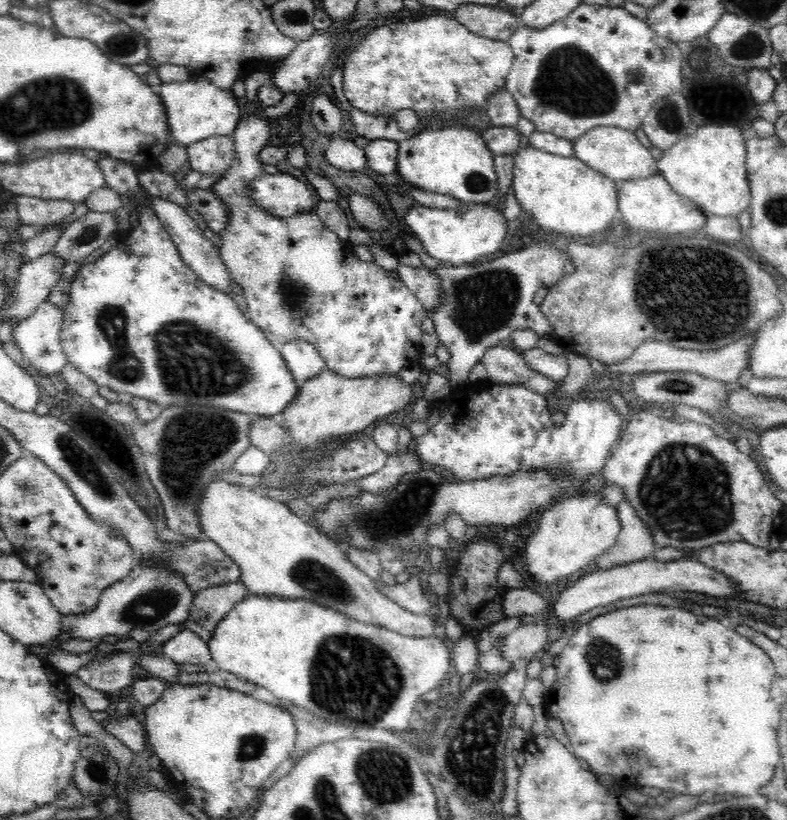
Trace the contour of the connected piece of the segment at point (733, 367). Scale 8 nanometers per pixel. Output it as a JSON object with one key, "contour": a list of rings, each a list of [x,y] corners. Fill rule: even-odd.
{"contour":[[[750,333],[745,338],[718,348],[716,350],[683,350],[672,346],[670,343],[659,342],[654,338],[642,342],[640,347],[626,360],[618,364],[605,364],[608,366],[607,371],[619,374],[636,375],[640,372],[694,372],[708,379],[718,380],[722,383],[733,383],[739,380],[742,371],[748,368],[748,356],[750,356],[750,348],[754,344],[754,336]]]}

